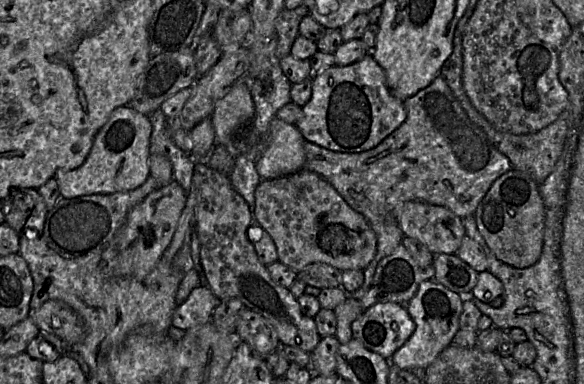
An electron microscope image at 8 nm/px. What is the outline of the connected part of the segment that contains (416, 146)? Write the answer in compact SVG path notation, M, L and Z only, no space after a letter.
M441 75L428 86L404 101L406 118L401 125L375 147L359 152L345 153L328 150L305 141L304 169L315 172L328 181L344 201L369 222L377 237L373 260L364 269L364 283L349 296L360 300L370 289L376 267L381 259L391 255L402 244L404 234L398 223L398 209L407 201L422 201L445 207L459 218L473 216L478 204L501 175L512 169L509 159L488 139L485 132L474 124L452 93Z

